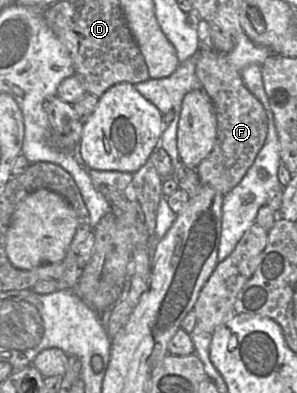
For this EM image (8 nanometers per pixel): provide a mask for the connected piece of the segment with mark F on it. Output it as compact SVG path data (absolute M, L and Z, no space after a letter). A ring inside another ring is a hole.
M209 43L203 44L198 52L196 75L214 105L217 118L213 149L196 170L202 184L226 195L240 183L263 147L268 131L267 115L262 103L244 84L241 73Z

